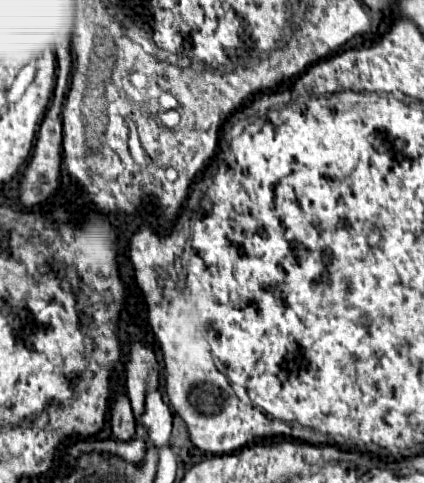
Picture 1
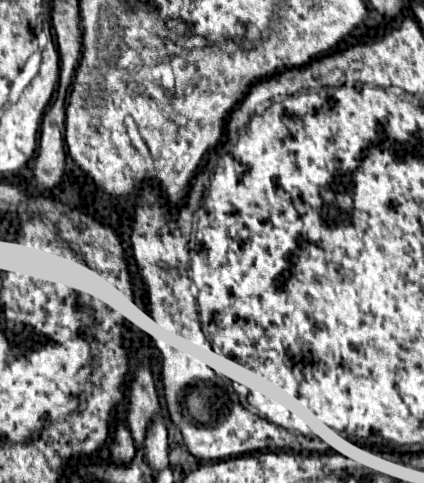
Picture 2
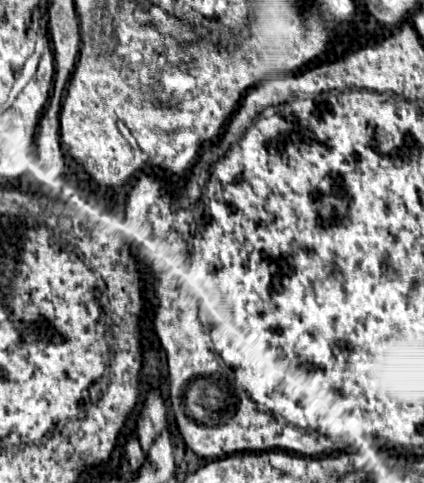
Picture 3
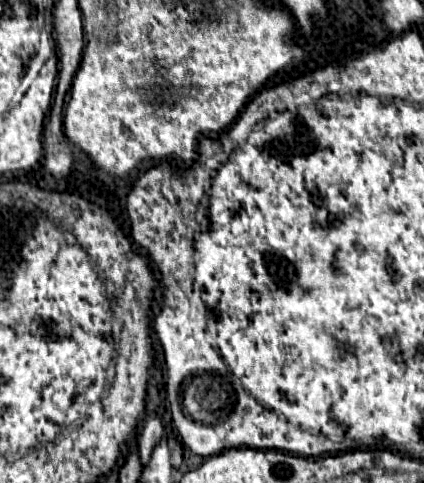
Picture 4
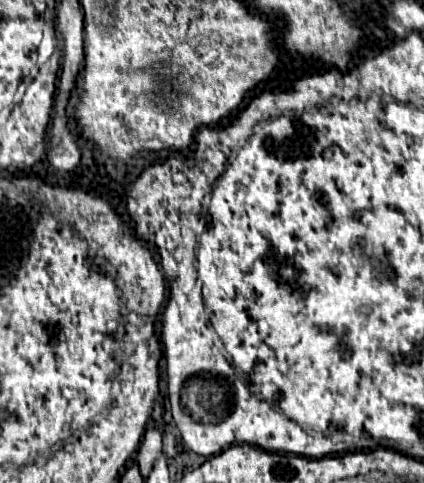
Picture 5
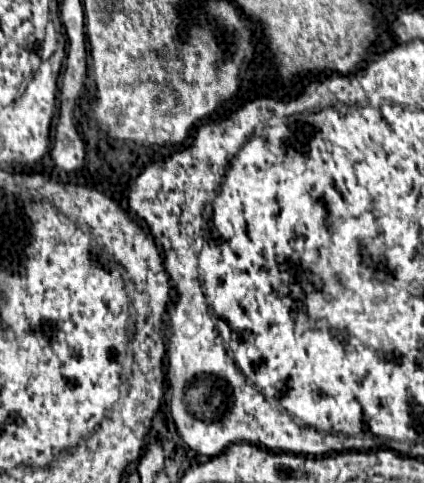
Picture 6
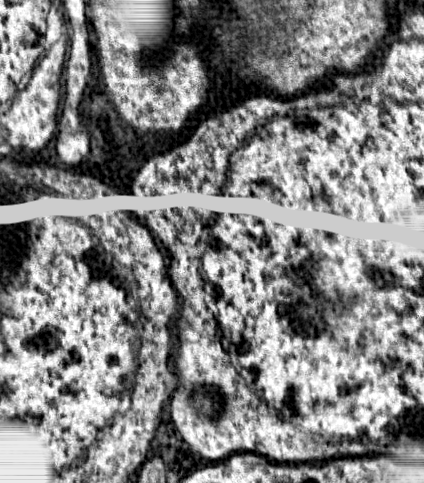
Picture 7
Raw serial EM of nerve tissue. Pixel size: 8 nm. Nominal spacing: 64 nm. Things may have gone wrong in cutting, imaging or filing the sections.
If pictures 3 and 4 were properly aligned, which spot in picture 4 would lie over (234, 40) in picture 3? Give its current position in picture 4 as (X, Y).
(236, 42)

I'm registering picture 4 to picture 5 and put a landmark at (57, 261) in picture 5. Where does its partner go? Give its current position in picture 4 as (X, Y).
(57, 261)

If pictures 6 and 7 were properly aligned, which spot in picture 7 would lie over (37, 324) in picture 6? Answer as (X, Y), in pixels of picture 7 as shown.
(37, 334)

